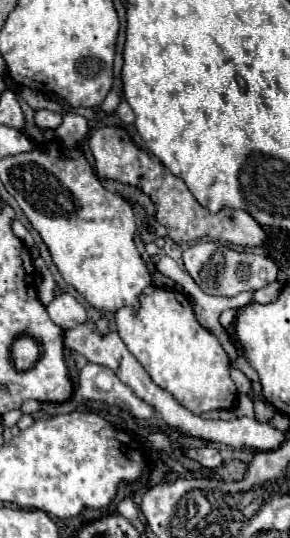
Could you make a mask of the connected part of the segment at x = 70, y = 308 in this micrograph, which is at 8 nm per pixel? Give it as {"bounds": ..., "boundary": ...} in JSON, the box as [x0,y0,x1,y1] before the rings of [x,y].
{"bounds":[46,292,86,330],"boundary":[[[68,292],[56,296],[50,306],[46,306],[50,318],[54,324],[58,324],[62,330],[70,330],[82,322],[86,322],[86,310],[84,306]]]}

